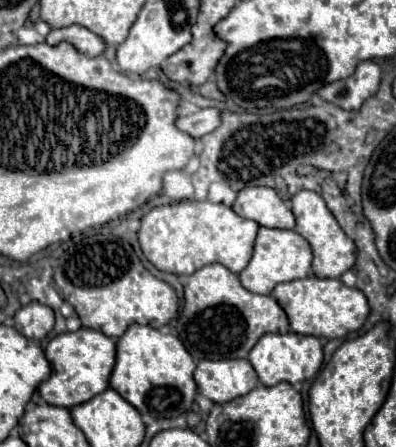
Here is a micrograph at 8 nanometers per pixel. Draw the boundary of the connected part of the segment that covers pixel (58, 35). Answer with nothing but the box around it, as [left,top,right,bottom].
[47,25,107,57]

